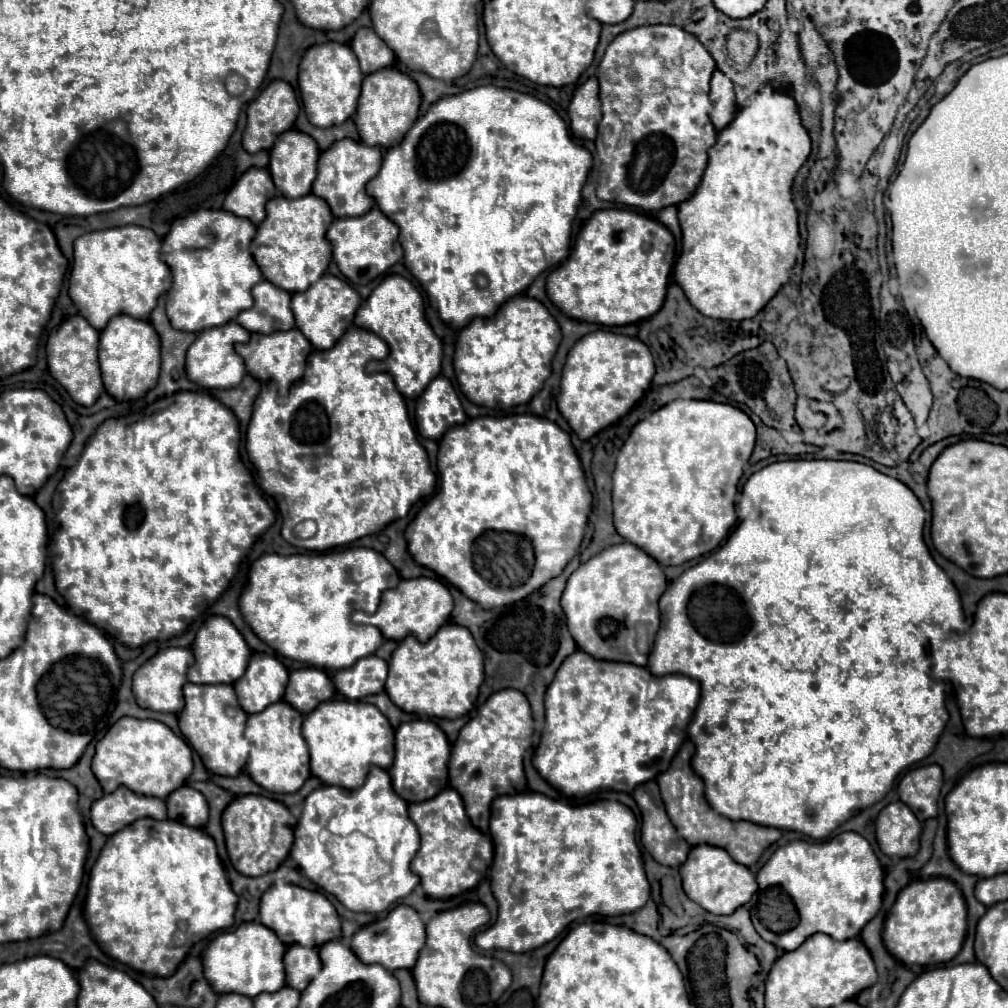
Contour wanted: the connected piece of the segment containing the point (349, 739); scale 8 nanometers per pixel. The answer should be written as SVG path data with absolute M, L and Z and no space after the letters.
M327 700L305 714L303 736L309 744L311 774L325 784L359 788L371 766L389 768L393 762L393 726L377 706L359 700Z

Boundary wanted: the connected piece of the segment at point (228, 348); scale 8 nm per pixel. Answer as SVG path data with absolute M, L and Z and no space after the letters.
M231 320L223 326L217 326L217 328L203 330L187 350L187 368L185 370L187 370L189 380L193 380L195 384L199 384L203 388L233 388L233 386L237 386L245 376L245 362L235 352L235 344L247 342L247 340L249 340L249 332L245 328L241 328L241 324L237 324L235 320Z

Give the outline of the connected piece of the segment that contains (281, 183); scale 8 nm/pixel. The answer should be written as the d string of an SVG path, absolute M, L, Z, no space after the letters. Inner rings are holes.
M287 130L281 136L277 136L275 146L271 148L271 162L269 162L269 172L273 176L275 186L285 198L297 198L305 196L311 192L311 184L317 176L317 160L319 160L319 146L317 142L301 132L301 130Z

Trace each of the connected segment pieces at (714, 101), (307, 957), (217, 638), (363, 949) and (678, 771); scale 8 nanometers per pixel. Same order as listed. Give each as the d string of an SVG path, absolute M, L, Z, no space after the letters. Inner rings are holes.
M715 70L711 76L709 98L711 98L711 106L713 106L711 108L711 122L717 130L721 130L733 120L735 110L737 110L733 84L721 70Z
M291 944L285 952L285 972L287 984L299 992L321 972L319 948L305 948L301 944Z
M209 616L205 620L205 624L199 628L195 642L191 646L191 652L195 656L195 672L187 672L189 682L195 684L233 684L235 680L239 680L249 664L249 656L251 650L245 642L245 638L241 636L241 632L233 626L233 622L225 616Z
M405 904L393 908L385 918L363 926L351 940L351 950L365 964L381 964L387 970L407 968L411 970L417 962L417 952L425 946L425 924L419 914Z
M687 738L685 744L681 746L681 750L677 752L677 756L673 758L673 764L669 766L669 770L665 770L661 776L657 776L657 784L661 788L661 798L665 802L665 810L669 814L669 820L673 822L673 826L677 828L677 832L691 844L711 844L711 846L719 846L725 848L739 864L743 866L751 866L759 860L759 856L781 838L781 830L771 828L771 826L761 826L761 824L753 824L753 822L733 822L721 814L717 814L709 802L705 800L703 794L703 780L693 772L691 768L691 758L693 758L693 742Z

